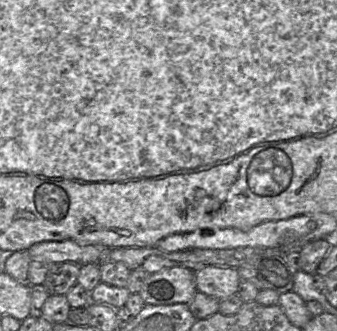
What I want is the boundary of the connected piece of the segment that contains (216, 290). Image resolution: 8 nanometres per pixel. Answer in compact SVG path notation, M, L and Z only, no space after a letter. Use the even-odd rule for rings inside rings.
M206 266L195 272L197 290L219 301L238 293L240 277L237 268Z

